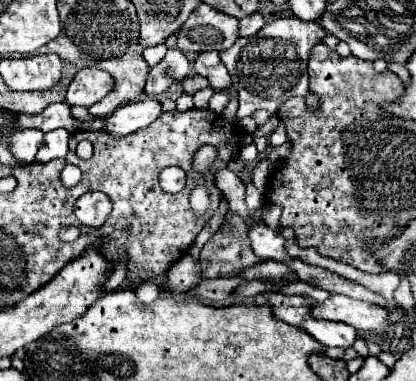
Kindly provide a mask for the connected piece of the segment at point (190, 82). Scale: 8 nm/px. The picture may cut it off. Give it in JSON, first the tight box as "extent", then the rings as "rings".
{"extent":[183,75,209,93],"rings":[[[191,75],[191,77],[187,77],[187,79],[183,81],[183,89],[189,91],[189,93],[195,93],[195,91],[205,89],[205,87],[209,87],[209,83],[207,83],[207,79],[203,79],[201,75]]]}

